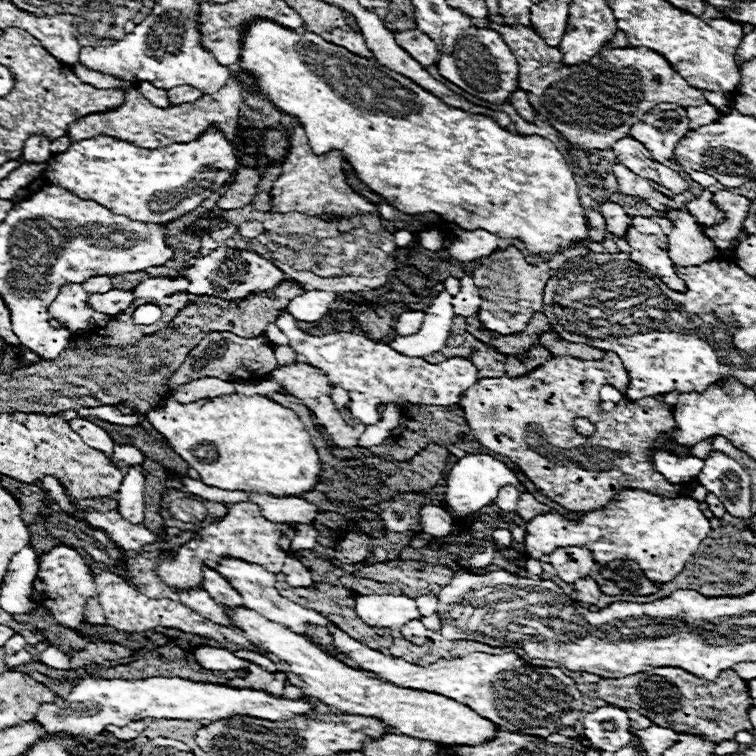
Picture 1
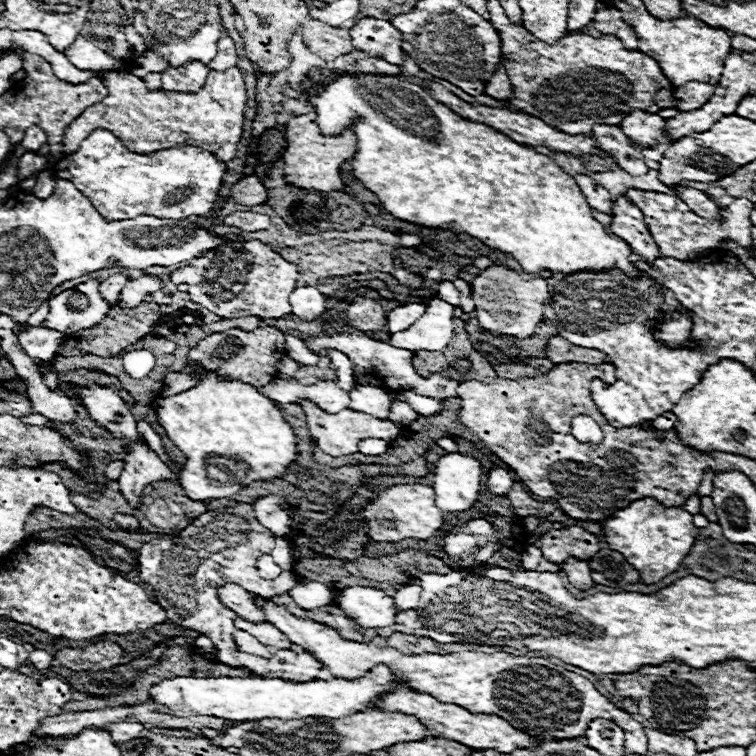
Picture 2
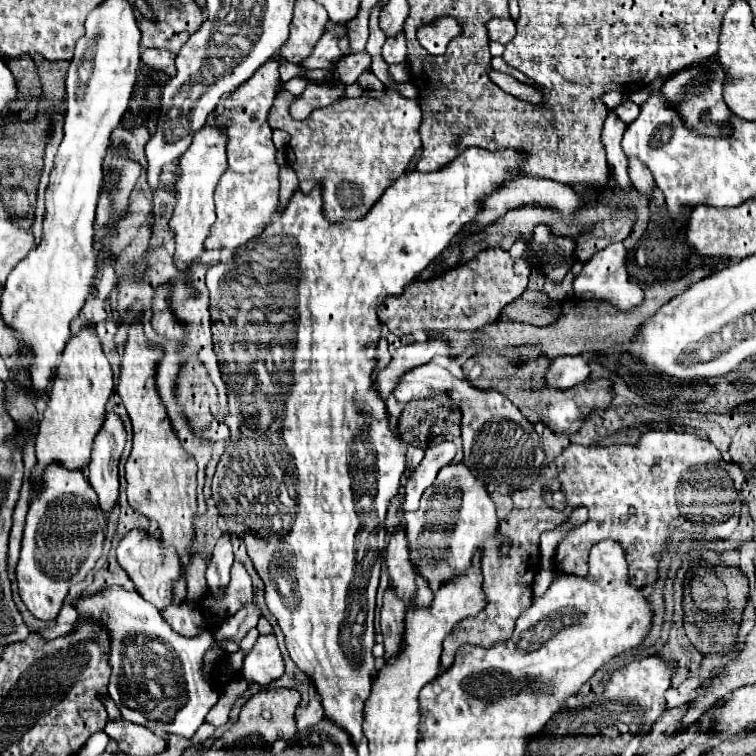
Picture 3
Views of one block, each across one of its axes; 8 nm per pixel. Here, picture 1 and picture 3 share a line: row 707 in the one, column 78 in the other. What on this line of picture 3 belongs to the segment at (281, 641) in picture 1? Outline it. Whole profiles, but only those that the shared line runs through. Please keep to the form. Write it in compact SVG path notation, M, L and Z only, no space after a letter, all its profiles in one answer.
M88 324L80 328L78 334L70 336L66 350L62 352L62 358L58 360L54 372L50 398L46 402L46 410L36 436L38 464L32 470L32 478L36 486L40 482L42 470L52 460L60 462L66 468L86 470L86 462L90 460L90 444L94 440L94 434L98 434L98 428L102 426L106 400L112 394L112 390L114 390L114 382L112 382L110 364L102 352L102 344L94 326Z

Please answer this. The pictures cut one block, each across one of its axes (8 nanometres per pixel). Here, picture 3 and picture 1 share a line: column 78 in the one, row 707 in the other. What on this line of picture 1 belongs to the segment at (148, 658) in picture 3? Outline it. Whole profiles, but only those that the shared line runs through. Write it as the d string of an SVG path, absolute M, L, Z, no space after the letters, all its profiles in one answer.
M602 706L584 716L584 736L602 752L616 752L628 746L630 718L622 708Z

